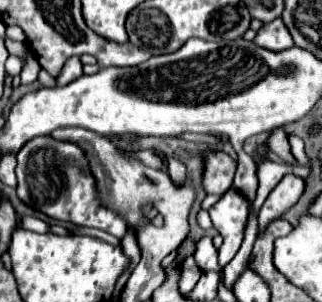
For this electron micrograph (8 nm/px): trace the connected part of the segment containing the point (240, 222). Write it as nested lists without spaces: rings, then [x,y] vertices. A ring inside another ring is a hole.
[[[228,191],[212,209],[210,217],[218,233],[224,237],[220,247],[220,265],[232,261],[244,241],[244,229],[248,221],[248,201],[238,191]]]

